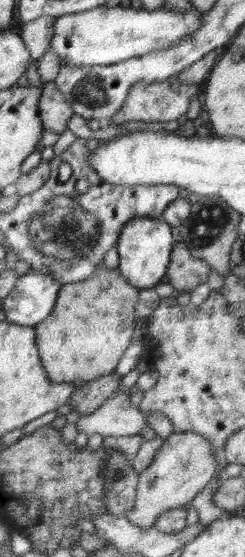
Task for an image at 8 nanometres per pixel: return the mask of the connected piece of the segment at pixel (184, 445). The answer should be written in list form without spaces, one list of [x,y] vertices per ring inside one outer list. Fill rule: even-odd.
[[[174,433],[165,439],[150,466],[139,474],[134,507],[126,513],[126,520],[137,524],[141,529],[147,529],[153,526],[160,514],[191,504],[196,494],[200,494],[216,477],[216,457],[212,451],[214,448],[200,434]]]

